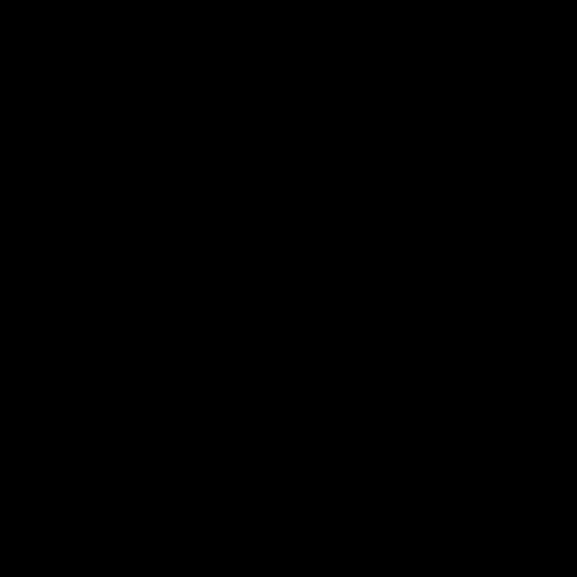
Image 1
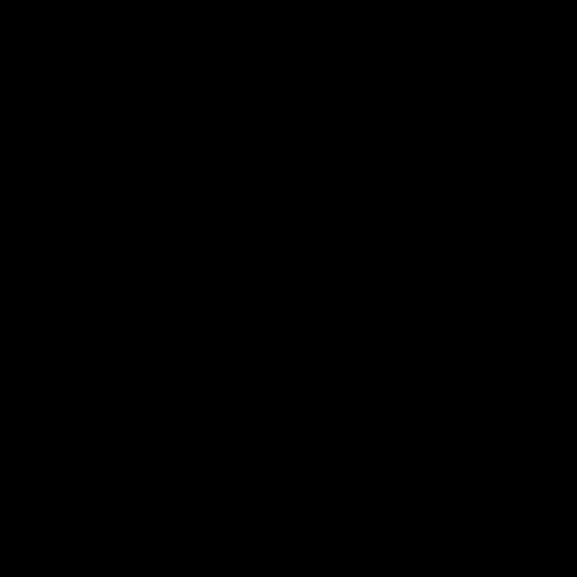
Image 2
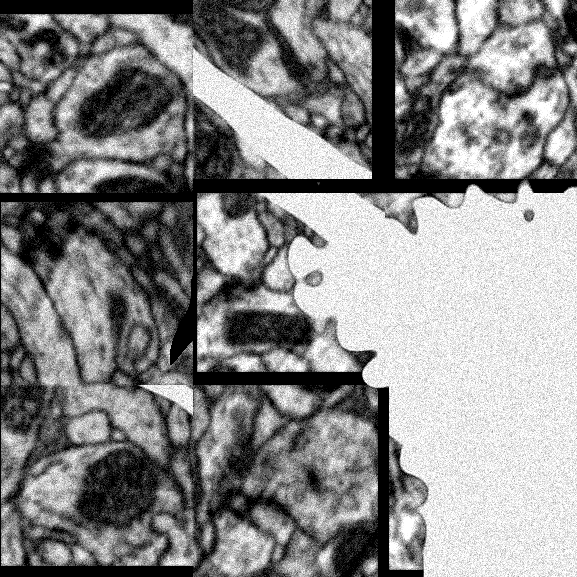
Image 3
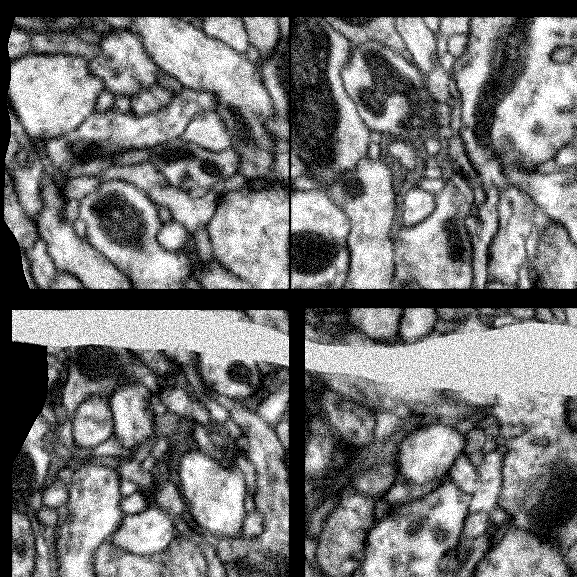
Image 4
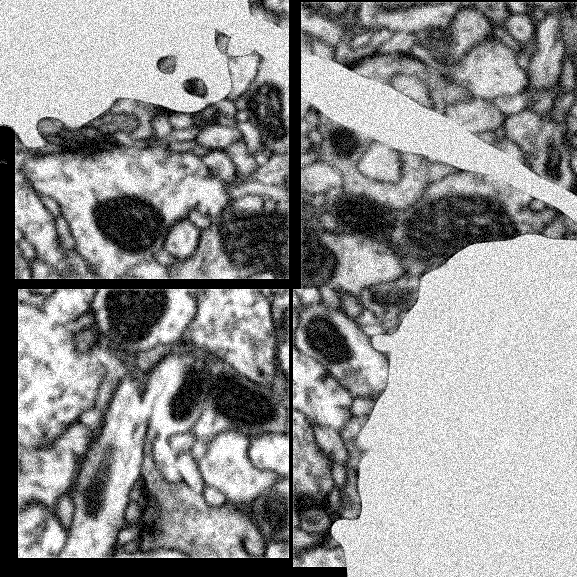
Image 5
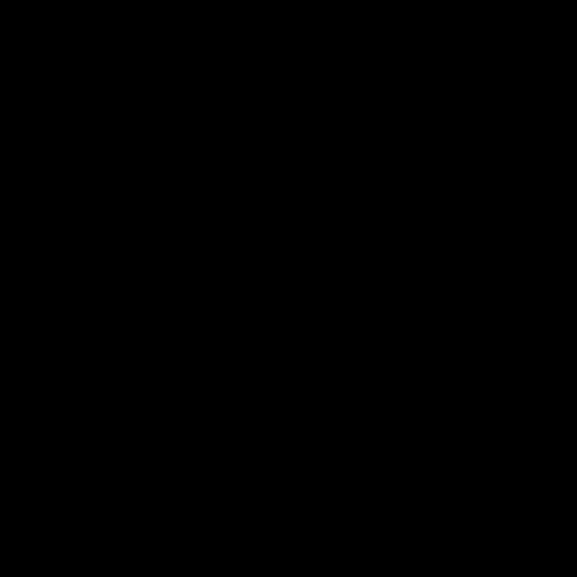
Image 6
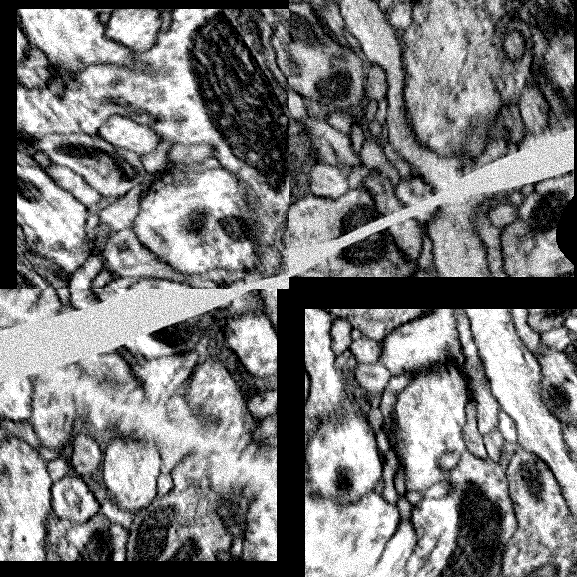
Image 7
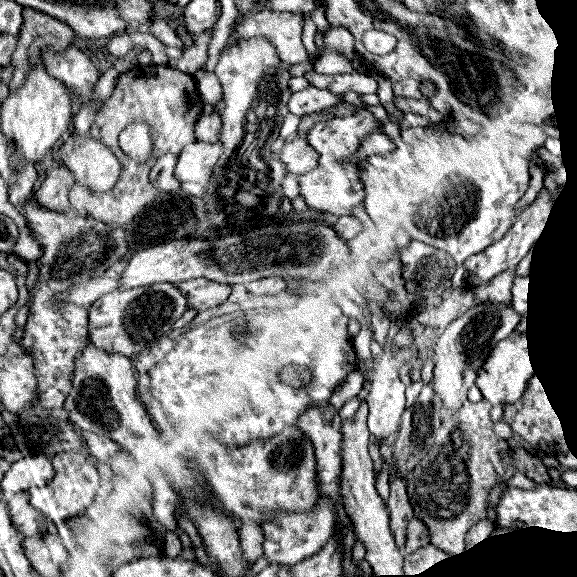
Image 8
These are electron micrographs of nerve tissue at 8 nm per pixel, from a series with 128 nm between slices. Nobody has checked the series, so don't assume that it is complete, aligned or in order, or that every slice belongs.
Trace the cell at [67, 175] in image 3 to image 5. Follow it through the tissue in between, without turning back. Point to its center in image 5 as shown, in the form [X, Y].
[151, 304]

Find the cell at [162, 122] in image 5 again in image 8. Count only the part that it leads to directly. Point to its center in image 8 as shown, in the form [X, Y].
[359, 83]

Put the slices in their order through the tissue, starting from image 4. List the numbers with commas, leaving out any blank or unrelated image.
4, 7, 3, 5, 8

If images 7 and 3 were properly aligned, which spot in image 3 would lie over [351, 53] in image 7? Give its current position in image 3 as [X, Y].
[320, 61]

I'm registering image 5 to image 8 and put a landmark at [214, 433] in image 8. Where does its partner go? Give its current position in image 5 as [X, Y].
[69, 448]

